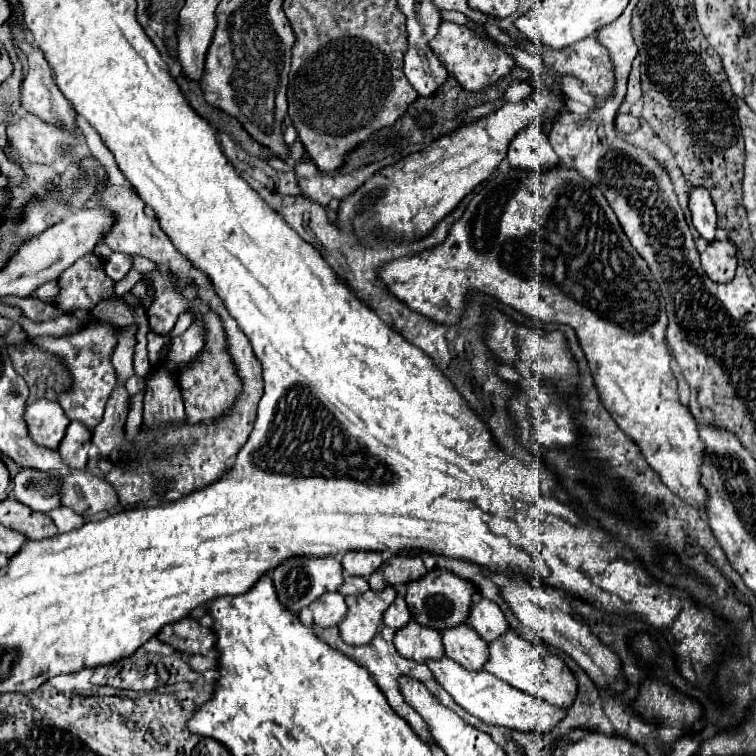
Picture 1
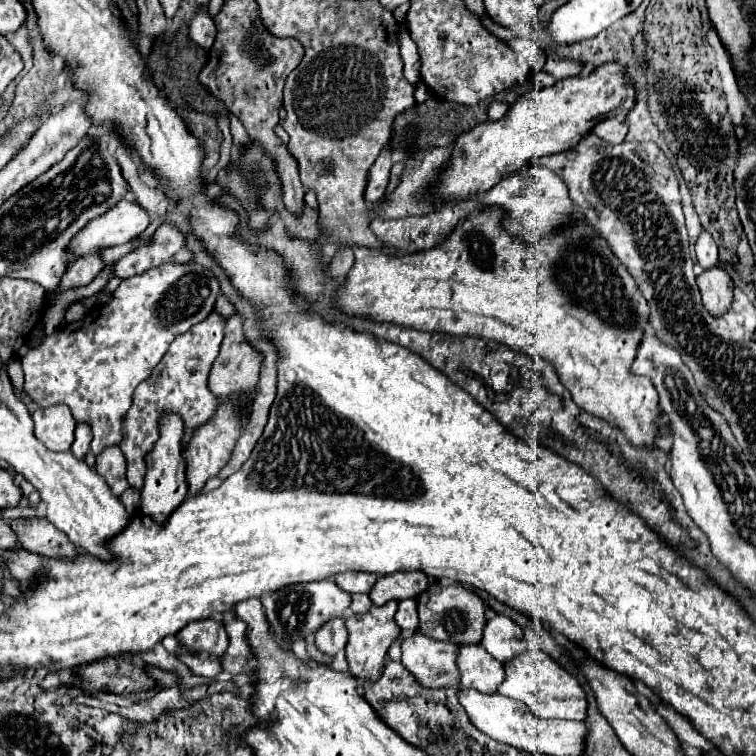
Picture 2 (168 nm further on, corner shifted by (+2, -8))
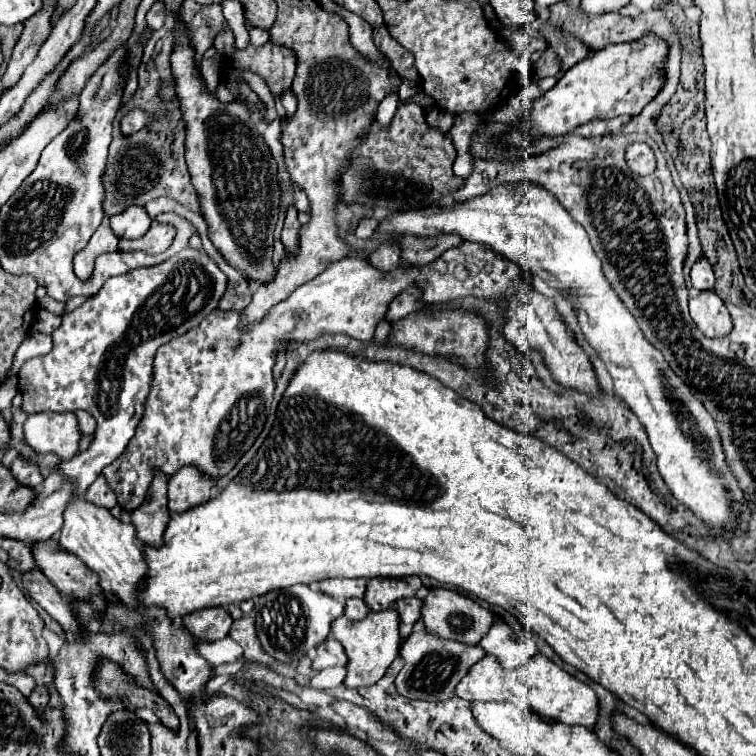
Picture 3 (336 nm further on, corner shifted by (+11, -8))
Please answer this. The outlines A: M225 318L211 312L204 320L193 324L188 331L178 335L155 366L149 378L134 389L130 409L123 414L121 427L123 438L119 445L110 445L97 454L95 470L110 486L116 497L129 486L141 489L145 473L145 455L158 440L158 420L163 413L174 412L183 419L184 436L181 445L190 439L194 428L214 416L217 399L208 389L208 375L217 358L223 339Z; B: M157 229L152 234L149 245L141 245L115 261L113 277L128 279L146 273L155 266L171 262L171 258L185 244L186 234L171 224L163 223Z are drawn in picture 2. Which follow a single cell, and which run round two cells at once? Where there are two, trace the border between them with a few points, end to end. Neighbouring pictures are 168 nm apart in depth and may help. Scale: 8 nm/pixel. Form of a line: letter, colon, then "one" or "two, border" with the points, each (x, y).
A: two, border (119, 445), (118, 447), (125, 458), (126, 478), (129, 485)
B: one

